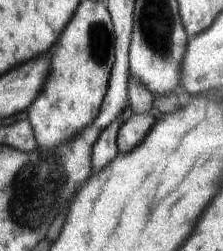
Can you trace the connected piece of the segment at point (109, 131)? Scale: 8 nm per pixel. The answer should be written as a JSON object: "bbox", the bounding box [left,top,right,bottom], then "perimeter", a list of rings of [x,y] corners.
{"bbox":[91,111,130,172],"perimeter":[[[122,111],[115,118],[115,121],[112,121],[99,134],[96,144],[93,146],[93,153],[91,156],[92,170],[94,170],[94,172],[102,170],[102,168],[104,168],[104,164],[112,162],[112,156],[116,156],[116,154],[118,154],[117,134],[122,124],[126,122],[126,118],[128,118],[128,116],[130,116],[128,112]]]}

